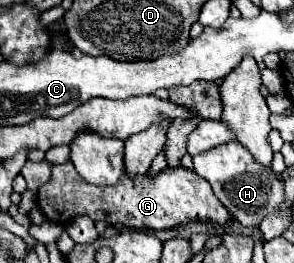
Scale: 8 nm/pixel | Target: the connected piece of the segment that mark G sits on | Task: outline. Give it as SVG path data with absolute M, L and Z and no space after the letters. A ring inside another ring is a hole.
M62 163L56 165L56 175L38 189L38 207L46 215L48 221L64 225L64 219L86 215L92 221L108 221L122 223L134 229L176 229L178 223L190 221L206 221L214 225L230 225L232 217L226 207L218 201L208 181L200 179L194 171L188 169L164 169L158 177L142 177L132 181L126 173L120 183L114 187L96 187L80 181L74 165Z

